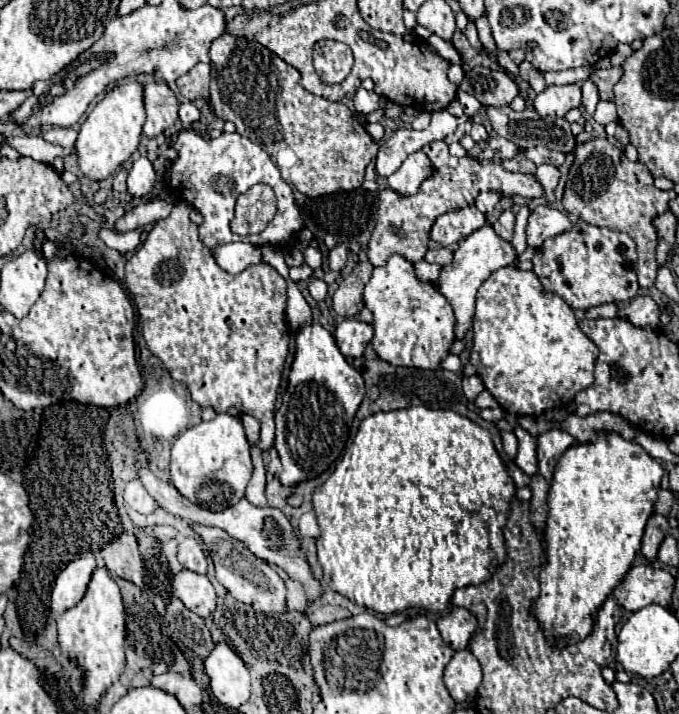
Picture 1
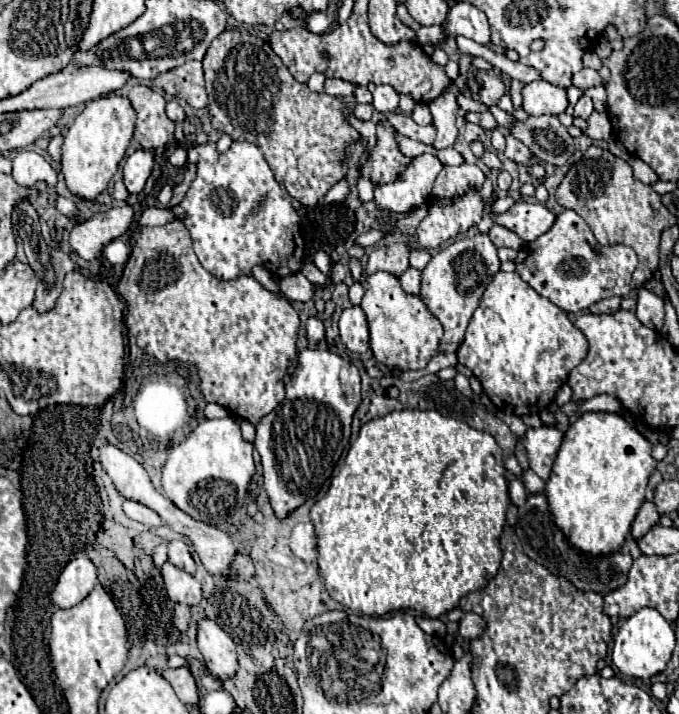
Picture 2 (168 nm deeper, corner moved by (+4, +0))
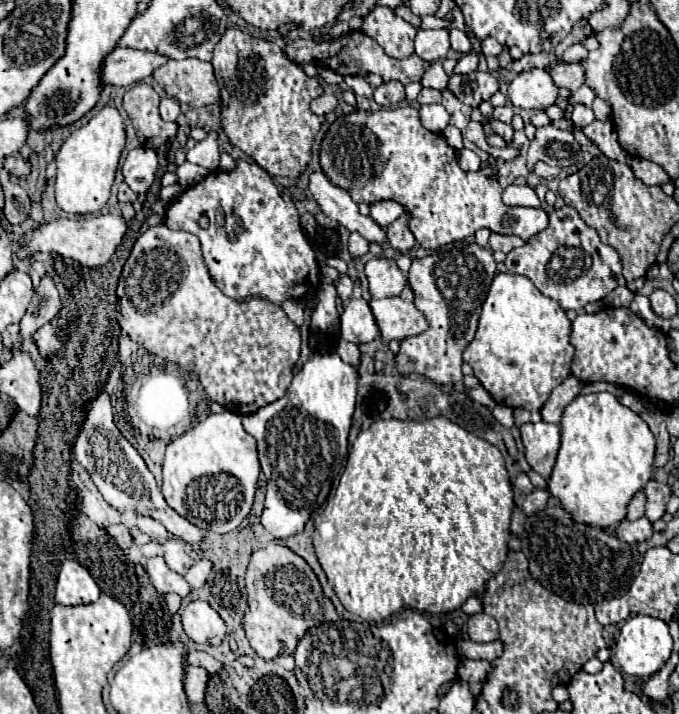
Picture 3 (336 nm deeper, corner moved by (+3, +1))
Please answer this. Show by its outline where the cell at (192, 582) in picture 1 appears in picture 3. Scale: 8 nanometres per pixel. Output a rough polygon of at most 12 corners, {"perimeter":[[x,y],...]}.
{"perimeter":[[163,557],[147,559],[147,571],[159,593],[185,597],[191,587]]}

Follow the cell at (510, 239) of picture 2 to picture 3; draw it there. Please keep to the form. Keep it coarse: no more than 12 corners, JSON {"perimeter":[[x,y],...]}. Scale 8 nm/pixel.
{"perimeter":[[491,233],[489,247],[509,253],[523,245],[515,235]]}

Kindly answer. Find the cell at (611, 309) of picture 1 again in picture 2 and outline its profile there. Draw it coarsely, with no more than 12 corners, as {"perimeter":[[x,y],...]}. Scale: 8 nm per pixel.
{"perimeter":[[612,296],[590,306],[592,314],[612,314],[620,310],[622,298]]}

